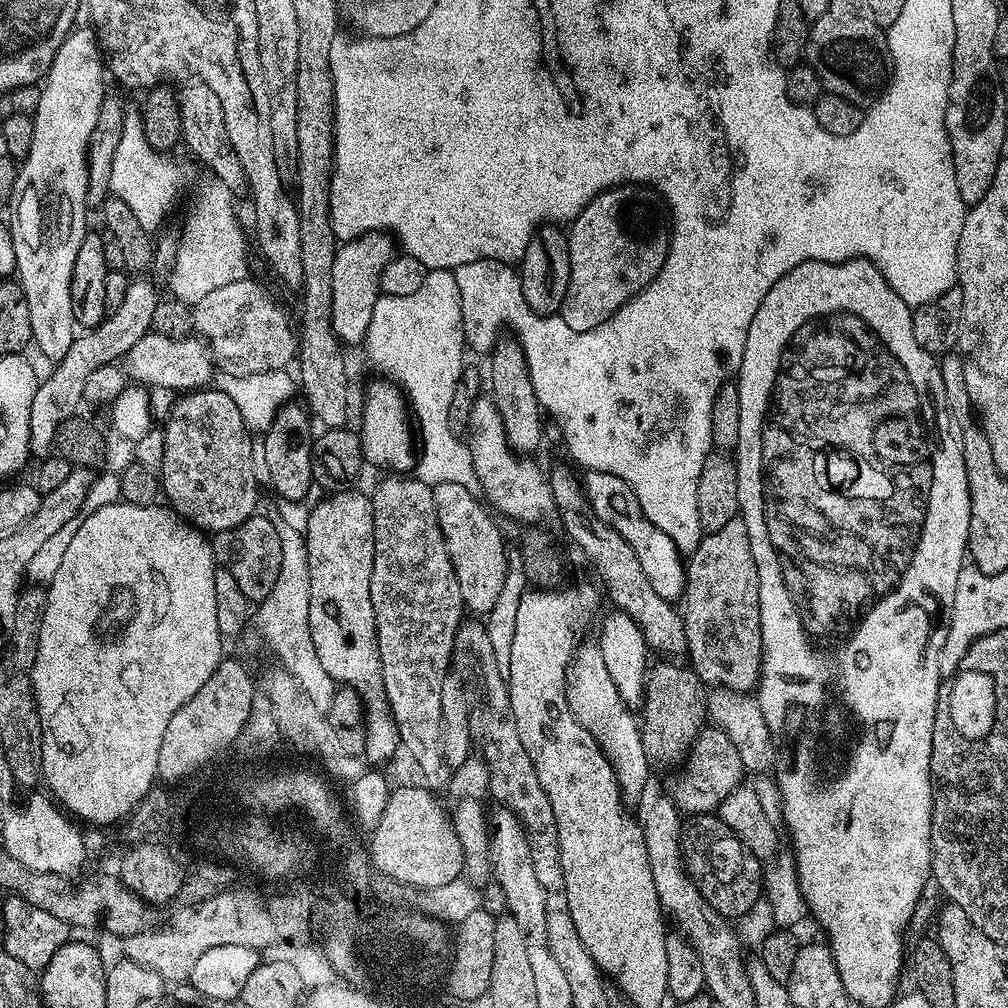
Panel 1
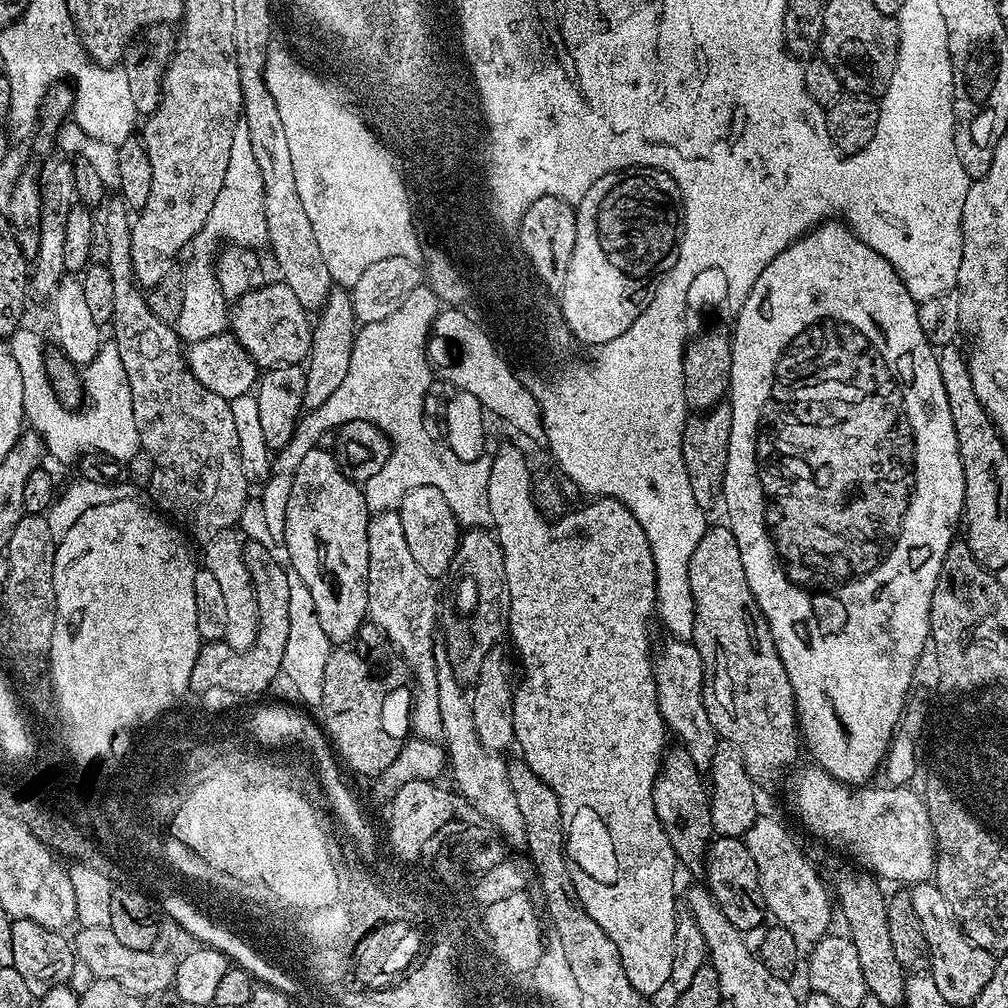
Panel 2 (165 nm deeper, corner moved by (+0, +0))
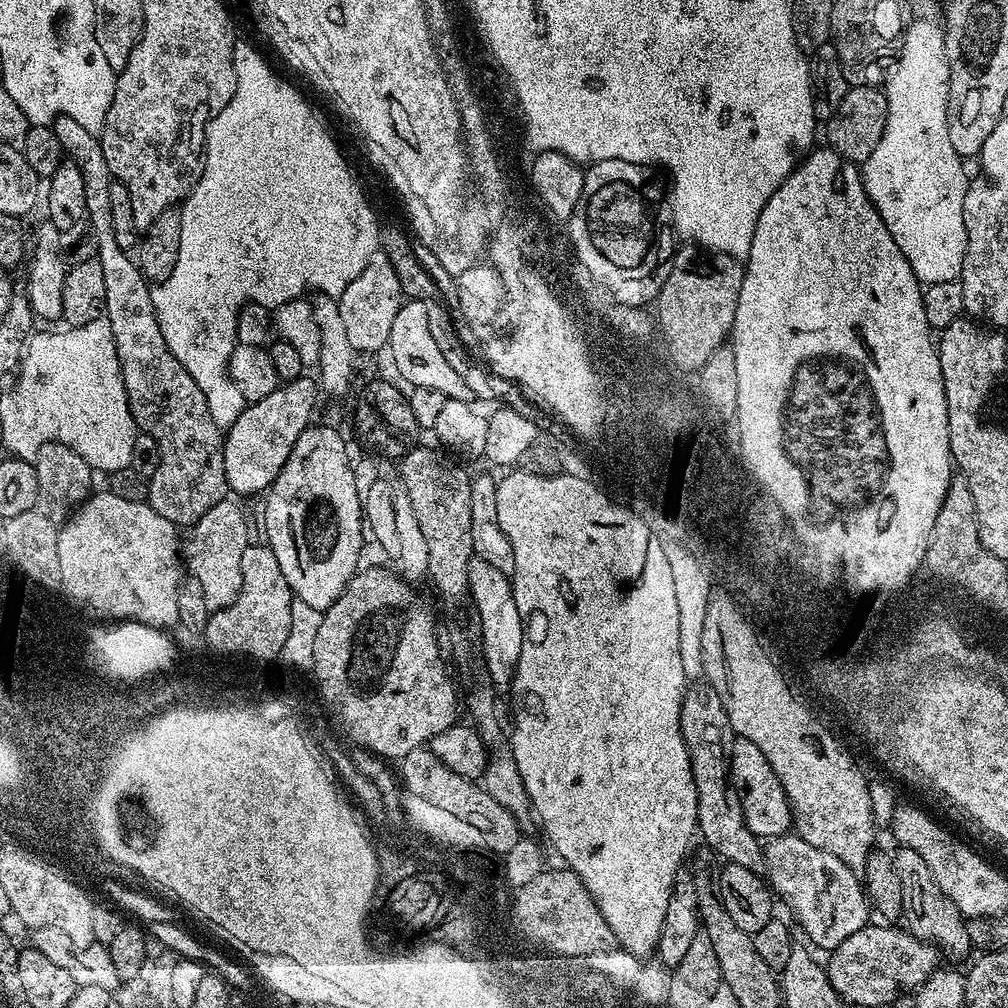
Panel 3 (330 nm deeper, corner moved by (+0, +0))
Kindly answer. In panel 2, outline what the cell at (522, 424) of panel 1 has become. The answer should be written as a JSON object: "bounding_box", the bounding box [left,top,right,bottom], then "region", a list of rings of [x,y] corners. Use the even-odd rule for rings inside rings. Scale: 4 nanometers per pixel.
{"bounding_box":[488,444,678,998],"region":[[[508,444],[508,445],[506,445],[506,446],[505,446],[505,448],[500,448],[500,449],[498,449],[498,450],[497,450],[497,452],[496,452],[496,456],[495,456],[495,455],[493,455],[493,456],[492,456],[492,457],[491,457],[491,461],[492,461],[492,466],[491,466],[491,468],[490,468],[490,482],[489,482],[489,483],[488,483],[488,497],[489,497],[489,498],[490,498],[490,514],[491,514],[491,515],[492,515],[492,523],[491,523],[491,527],[492,527],[492,528],[493,528],[493,529],[494,529],[494,531],[495,531],[495,533],[496,533],[496,539],[497,539],[497,540],[499,540],[499,541],[500,541],[500,544],[501,544],[501,546],[502,546],[502,547],[504,547],[504,561],[505,561],[505,562],[506,562],[506,582],[510,582],[510,618],[509,618],[509,619],[508,619],[508,630],[507,630],[507,635],[508,635],[508,636],[509,636],[509,637],[510,637],[510,640],[511,640],[511,636],[512,636],[512,644],[513,644],[513,645],[512,645],[512,644],[511,644],[511,647],[512,647],[512,648],[513,648],[513,649],[514,649],[514,652],[515,652],[515,648],[514,648],[514,647],[516,647],[516,652],[517,652],[517,654],[518,654],[518,655],[520,655],[520,664],[521,664],[521,666],[522,666],[522,667],[524,667],[524,677],[522,677],[522,678],[521,678],[521,680],[520,680],[520,677],[519,677],[519,680],[518,680],[518,683],[517,683],[517,684],[516,684],[516,685],[515,685],[515,689],[516,689],[516,697],[515,697],[515,698],[514,698],[514,730],[515,730],[515,731],[516,731],[516,738],[515,738],[515,741],[514,741],[514,744],[515,744],[515,747],[516,747],[516,748],[517,748],[517,749],[518,749],[518,748],[519,748],[519,747],[520,747],[520,752],[519,752],[519,755],[520,755],[520,756],[521,756],[521,757],[522,757],[522,759],[523,759],[523,760],[524,760],[524,761],[525,761],[525,763],[527,763],[527,764],[528,764],[528,766],[529,766],[529,768],[530,768],[530,770],[532,770],[532,771],[533,771],[533,772],[534,772],[534,774],[536,774],[536,775],[537,775],[537,776],[538,776],[538,778],[540,778],[540,779],[542,779],[542,780],[544,780],[544,781],[545,781],[545,783],[547,783],[547,784],[548,784],[548,785],[549,785],[549,787],[551,787],[551,788],[552,788],[552,790],[553,790],[553,792],[554,792],[554,794],[556,794],[556,795],[557,795],[557,798],[558,798],[558,802],[559,802],[559,803],[560,803],[560,804],[561,804],[561,821],[562,821],[562,823],[564,823],[564,842],[565,842],[565,845],[566,845],[566,851],[567,851],[567,861],[568,861],[568,865],[569,865],[569,866],[570,866],[570,878],[574,878],[574,890],[578,890],[578,898],[579,898],[579,899],[580,899],[580,901],[581,901],[581,902],[582,902],[582,906],[583,906],[583,907],[584,907],[584,909],[585,909],[585,910],[586,910],[586,914],[590,914],[590,918],[594,918],[594,922],[598,922],[598,926],[602,926],[602,930],[606,930],[606,934],[607,934],[607,935],[608,935],[608,937],[609,937],[609,938],[610,938],[610,942],[614,942],[614,946],[618,946],[618,954],[619,954],[619,955],[620,955],[620,957],[621,957],[621,958],[622,958],[622,966],[623,966],[623,967],[624,967],[624,969],[625,969],[625,970],[626,970],[626,978],[630,978],[630,986],[634,986],[634,990],[638,990],[638,991],[639,991],[639,992],[640,992],[640,993],[641,993],[641,994],[643,994],[643,995],[644,995],[644,996],[647,996],[647,997],[649,997],[649,998],[652,998],[652,997],[655,997],[655,995],[654,995],[654,994],[655,994],[655,992],[660,992],[660,991],[662,991],[662,990],[663,990],[663,988],[664,988],[664,987],[665,987],[665,988],[666,988],[666,989],[667,989],[667,988],[668,988],[668,987],[669,987],[669,984],[670,984],[670,966],[674,966],[674,926],[675,926],[675,925],[676,925],[676,918],[677,918],[677,915],[678,915],[678,907],[677,907],[677,908],[676,908],[676,868],[677,868],[677,869],[678,869],[678,861],[677,861],[677,859],[676,859],[676,851],[675,851],[675,850],[673,850],[673,848],[672,848],[672,847],[671,847],[671,846],[670,846],[670,838],[666,838],[666,830],[665,830],[665,829],[664,829],[664,827],[663,827],[663,826],[662,826],[662,822],[661,822],[661,821],[660,821],[660,819],[659,819],[659,818],[658,818],[658,814],[657,814],[657,813],[656,813],[656,811],[655,811],[655,810],[654,810],[654,798],[653,798],[653,797],[652,797],[652,791],[653,791],[653,790],[654,790],[654,782],[655,782],[655,781],[656,781],[656,776],[657,776],[657,775],[658,775],[658,774],[659,774],[659,773],[660,773],[660,766],[661,766],[661,763],[662,763],[662,757],[663,757],[663,755],[664,755],[664,753],[665,753],[665,751],[666,751],[666,743],[665,743],[665,744],[664,744],[664,736],[665,736],[665,737],[666,737],[666,729],[665,729],[665,726],[664,726],[664,719],[663,719],[663,718],[662,718],[662,714],[661,714],[661,713],[660,713],[660,707],[659,707],[659,706],[658,706],[658,698],[657,698],[657,697],[656,697],[656,679],[655,679],[655,678],[654,678],[654,674],[653,674],[653,673],[652,673],[652,670],[653,670],[653,667],[654,667],[654,648],[653,648],[653,652],[652,652],[652,640],[651,640],[651,638],[650,638],[650,637],[648,637],[648,627],[650,627],[650,626],[651,626],[651,624],[652,624],[652,620],[653,620],[653,624],[654,624],[654,613],[655,613],[655,612],[656,612],[656,611],[657,611],[657,608],[658,608],[658,605],[657,605],[657,603],[656,603],[656,570],[655,570],[655,568],[654,568],[654,554],[653,554],[653,553],[652,553],[652,550],[651,550],[651,548],[650,548],[650,542],[649,542],[649,541],[648,541],[648,539],[647,539],[647,538],[646,538],[646,530],[642,530],[642,526],[641,526],[641,525],[640,525],[640,523],[639,523],[639,522],[638,522],[638,518],[634,518],[634,514],[633,514],[633,513],[632,513],[632,512],[631,512],[631,511],[630,511],[630,510],[629,510],[629,509],[628,509],[628,508],[627,508],[627,507],[626,507],[626,505],[625,505],[625,504],[624,504],[624,503],[622,503],[622,501],[620,501],[620,500],[613,500],[613,499],[611,499],[611,498],[596,498],[596,499],[593,499],[593,500],[592,500],[592,501],[591,501],[591,502],[588,502],[588,503],[592,503],[592,504],[588,504],[588,505],[586,505],[586,506],[585,506],[585,508],[580,508],[580,509],[578,509],[578,510],[577,510],[577,512],[574,512],[574,510],[572,510],[572,511],[569,511],[569,512],[568,512],[568,513],[567,513],[567,515],[564,515],[564,516],[563,516],[563,517],[561,517],[561,518],[560,518],[560,519],[548,519],[548,518],[547,518],[547,517],[545,517],[545,516],[544,516],[544,515],[543,515],[543,514],[542,514],[542,513],[540,513],[540,512],[539,512],[539,510],[537,510],[537,508],[536,508],[536,506],[535,506],[535,502],[534,502],[534,498],[533,498],[533,497],[532,497],[532,479],[533,479],[533,475],[534,475],[534,472],[533,472],[533,469],[531,469],[531,470],[530,470],[530,469],[528,469],[528,460],[527,460],[527,458],[526,458],[526,457],[524,457],[524,456],[523,456],[523,454],[522,454],[522,453],[520,453],[520,452],[519,452],[519,450],[518,450],[518,449],[516,449],[516,448],[515,448],[515,446],[514,446],[514,445],[512,445],[512,444]]]}

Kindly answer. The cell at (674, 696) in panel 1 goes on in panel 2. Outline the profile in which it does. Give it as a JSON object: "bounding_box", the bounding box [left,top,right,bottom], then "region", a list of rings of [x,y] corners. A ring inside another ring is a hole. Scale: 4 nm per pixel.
{"bounding_box":[652,746,714,873],"region":[[[679,746],[669,747],[662,757],[660,773],[656,776],[652,797],[654,810],[670,838],[670,846],[676,851],[676,859],[692,872],[703,873],[708,858],[708,845],[714,839],[712,830],[712,801],[710,788],[702,777],[702,769]]]}

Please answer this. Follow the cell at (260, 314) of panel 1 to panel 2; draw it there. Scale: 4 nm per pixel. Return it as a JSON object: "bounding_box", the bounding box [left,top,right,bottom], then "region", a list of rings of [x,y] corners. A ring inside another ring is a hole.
{"bounding_box":[230,283,313,370],"region":[[[275,283],[261,284],[230,308],[230,331],[260,370],[276,368],[279,364],[300,364],[307,361],[311,350],[313,325],[308,322],[309,313],[290,286]]]}

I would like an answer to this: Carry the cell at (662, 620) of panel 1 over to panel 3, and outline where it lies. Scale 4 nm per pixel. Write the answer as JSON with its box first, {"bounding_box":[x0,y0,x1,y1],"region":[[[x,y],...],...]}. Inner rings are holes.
{"bounding_box":[680,682,764,869],"region":[[[707,682],[693,683],[685,691],[680,725],[682,726],[682,738],[686,742],[686,750],[690,754],[690,766],[694,774],[694,790],[698,794],[696,826],[699,839],[704,839],[701,841],[711,848],[721,861],[759,869],[764,863],[764,849],[761,841],[746,826],[742,806],[738,802],[736,792],[732,789],[732,781],[728,775],[728,759],[732,753],[732,741],[734,739],[730,718],[726,718],[726,710],[722,710],[722,702],[718,698],[718,694]]]}

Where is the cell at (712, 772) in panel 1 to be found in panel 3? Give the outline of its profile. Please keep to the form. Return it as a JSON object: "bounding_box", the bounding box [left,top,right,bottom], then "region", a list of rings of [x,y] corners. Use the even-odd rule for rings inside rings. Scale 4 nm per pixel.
{"bounding_box":[728,736,792,838],"region":[[[736,736],[732,741],[732,753],[728,759],[728,775],[732,781],[732,789],[736,792],[738,802],[742,806],[742,814],[746,826],[757,838],[771,838],[785,835],[792,828],[792,807],[786,798],[786,790],[774,770],[770,770],[770,762],[750,738]]]}

